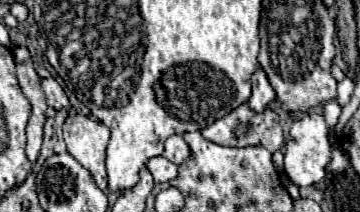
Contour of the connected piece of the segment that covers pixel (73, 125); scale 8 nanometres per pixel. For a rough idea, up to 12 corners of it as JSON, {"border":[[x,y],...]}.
{"border":[[75,114],[63,122],[69,154],[107,192],[110,130]]}

